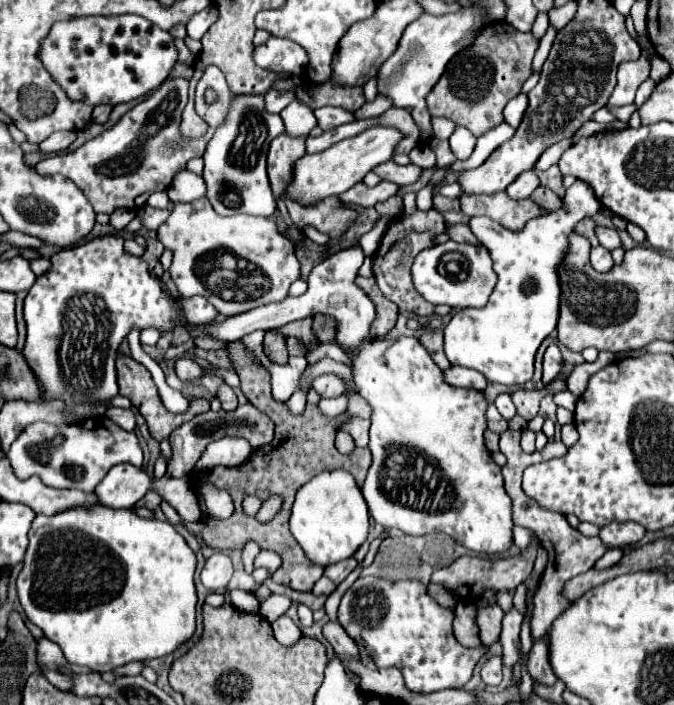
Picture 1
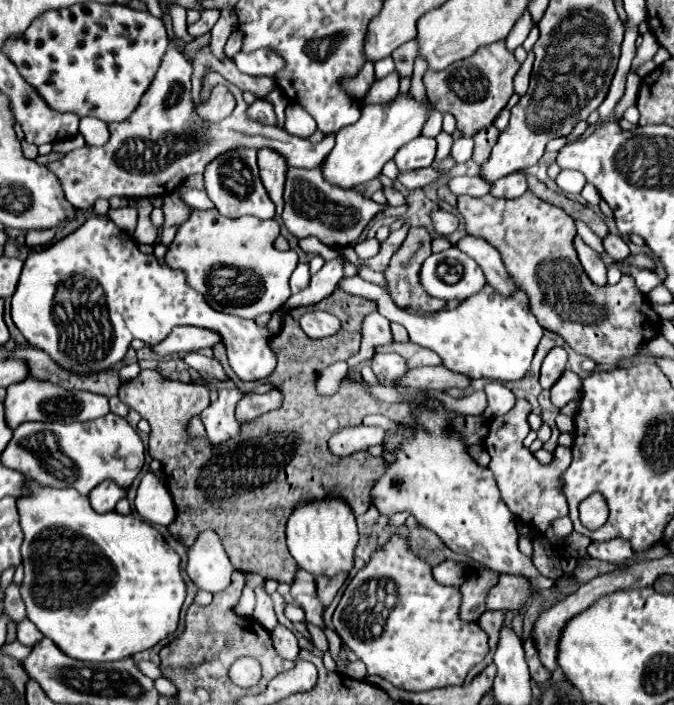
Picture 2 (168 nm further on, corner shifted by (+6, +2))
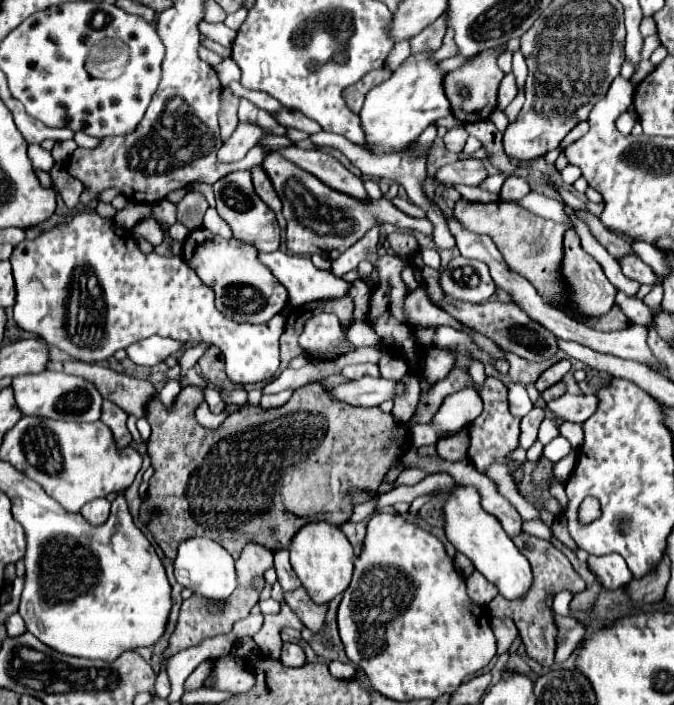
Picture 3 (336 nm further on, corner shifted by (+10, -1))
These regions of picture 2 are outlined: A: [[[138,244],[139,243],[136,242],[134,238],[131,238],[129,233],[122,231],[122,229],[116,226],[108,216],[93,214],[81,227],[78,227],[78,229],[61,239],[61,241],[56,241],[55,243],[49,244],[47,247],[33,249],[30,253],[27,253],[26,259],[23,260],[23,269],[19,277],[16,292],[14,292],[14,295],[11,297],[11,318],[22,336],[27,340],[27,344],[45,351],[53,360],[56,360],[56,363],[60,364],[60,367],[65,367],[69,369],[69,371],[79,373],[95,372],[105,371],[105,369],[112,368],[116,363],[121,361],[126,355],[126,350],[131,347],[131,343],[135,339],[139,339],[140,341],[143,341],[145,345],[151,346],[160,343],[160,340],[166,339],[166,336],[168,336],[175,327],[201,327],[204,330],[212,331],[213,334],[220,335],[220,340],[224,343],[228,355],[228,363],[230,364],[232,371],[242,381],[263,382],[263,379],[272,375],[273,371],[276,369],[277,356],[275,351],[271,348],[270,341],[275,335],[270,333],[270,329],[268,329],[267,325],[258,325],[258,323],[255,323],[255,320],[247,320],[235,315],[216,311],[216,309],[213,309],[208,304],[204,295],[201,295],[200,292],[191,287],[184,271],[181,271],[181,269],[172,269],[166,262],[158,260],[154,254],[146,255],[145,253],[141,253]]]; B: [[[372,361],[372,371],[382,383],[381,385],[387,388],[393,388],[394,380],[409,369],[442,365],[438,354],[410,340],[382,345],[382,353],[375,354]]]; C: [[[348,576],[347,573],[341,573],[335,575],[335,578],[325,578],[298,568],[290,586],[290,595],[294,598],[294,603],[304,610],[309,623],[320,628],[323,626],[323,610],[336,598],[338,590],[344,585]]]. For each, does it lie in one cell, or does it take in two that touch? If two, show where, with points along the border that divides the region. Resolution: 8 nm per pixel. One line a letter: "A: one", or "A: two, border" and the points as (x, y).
A: one
B: two, border (382, 353), (395, 351), (409, 368)
C: two, border (315, 576), (315, 593), (323, 609)

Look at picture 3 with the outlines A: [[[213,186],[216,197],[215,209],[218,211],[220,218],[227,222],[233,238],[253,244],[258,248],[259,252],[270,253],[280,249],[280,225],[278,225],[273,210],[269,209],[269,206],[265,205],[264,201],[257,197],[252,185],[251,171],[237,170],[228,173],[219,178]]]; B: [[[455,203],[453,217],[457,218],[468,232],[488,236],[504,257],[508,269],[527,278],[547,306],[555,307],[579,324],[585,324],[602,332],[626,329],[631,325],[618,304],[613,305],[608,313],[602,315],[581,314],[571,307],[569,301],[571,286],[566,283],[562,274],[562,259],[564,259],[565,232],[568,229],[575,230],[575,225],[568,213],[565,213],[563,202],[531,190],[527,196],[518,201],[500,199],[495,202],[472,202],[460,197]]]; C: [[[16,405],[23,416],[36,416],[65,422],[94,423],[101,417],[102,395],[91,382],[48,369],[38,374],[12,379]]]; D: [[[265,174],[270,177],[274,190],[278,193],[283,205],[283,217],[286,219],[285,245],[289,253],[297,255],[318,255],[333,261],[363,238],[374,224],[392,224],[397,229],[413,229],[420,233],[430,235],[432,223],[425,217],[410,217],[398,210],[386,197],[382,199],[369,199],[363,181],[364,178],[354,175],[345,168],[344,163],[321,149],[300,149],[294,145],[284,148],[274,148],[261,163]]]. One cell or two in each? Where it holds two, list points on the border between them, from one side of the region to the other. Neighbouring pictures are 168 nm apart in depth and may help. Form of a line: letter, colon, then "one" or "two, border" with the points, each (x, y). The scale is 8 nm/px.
A: one
B: two, border (516, 202), (533, 213), (563, 223), (569, 228)
C: one
D: two, border (273, 150), (305, 171), (315, 175), (334, 189), (349, 196), (369, 199)

